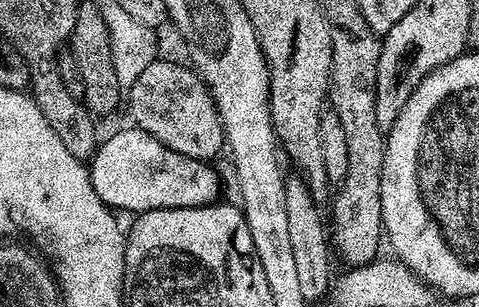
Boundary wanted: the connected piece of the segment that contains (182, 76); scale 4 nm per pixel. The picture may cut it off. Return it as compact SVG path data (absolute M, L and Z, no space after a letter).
M164 58L150 62L150 66L142 70L138 82L127 89L126 108L128 104L132 111L131 123L158 138L162 146L178 150L178 154L186 154L186 158L212 162L220 151L225 151L224 127L208 85L185 64L175 64Z

